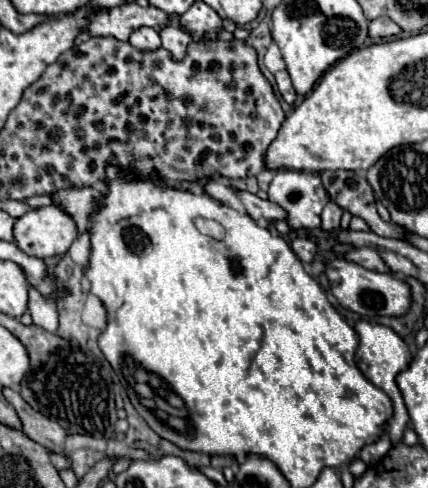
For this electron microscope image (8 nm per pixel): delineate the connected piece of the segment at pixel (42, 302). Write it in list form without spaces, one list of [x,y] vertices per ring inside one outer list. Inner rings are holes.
[[[30,288],[28,308],[30,308],[32,320],[38,326],[42,326],[48,332],[56,332],[58,330],[58,310],[56,310],[56,304],[46,300],[44,296],[40,296],[34,288]]]

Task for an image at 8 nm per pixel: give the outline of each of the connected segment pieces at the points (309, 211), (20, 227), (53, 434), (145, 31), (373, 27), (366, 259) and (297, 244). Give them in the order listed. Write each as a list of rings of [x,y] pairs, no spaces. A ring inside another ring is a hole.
[[[278,170],[268,188],[268,200],[280,204],[288,212],[286,222],[292,230],[314,230],[320,226],[320,212],[330,196],[322,186],[320,174]]]
[[[58,204],[30,210],[14,224],[16,244],[26,254],[42,260],[64,254],[76,238],[78,226],[74,218]]]
[[[4,388],[2,392],[4,392],[6,400],[16,408],[16,412],[22,420],[22,432],[30,440],[34,440],[34,442],[42,444],[44,448],[48,448],[48,452],[64,454],[64,440],[68,436],[66,430],[60,428],[58,422],[54,422],[54,420],[46,418],[44,414],[36,412],[34,408],[30,408],[18,392],[14,392],[10,388]]]
[[[136,28],[128,42],[140,50],[156,50],[160,48],[160,36],[154,28]]]
[[[376,18],[370,22],[368,32],[372,38],[390,38],[400,32],[400,26],[396,22],[392,22],[390,18]]]
[[[352,248],[348,254],[344,254],[344,260],[356,262],[356,264],[368,268],[368,270],[390,272],[390,268],[382,262],[382,258],[378,256],[378,252],[374,248]]]
[[[294,238],[290,246],[292,246],[294,254],[296,254],[304,264],[310,264],[310,262],[312,262],[312,258],[314,258],[314,254],[316,254],[316,244],[314,244],[312,240],[308,240],[308,238]]]

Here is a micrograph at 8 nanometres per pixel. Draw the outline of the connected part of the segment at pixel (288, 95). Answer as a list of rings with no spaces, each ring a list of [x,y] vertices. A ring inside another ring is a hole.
[[[282,70],[282,72],[276,74],[276,84],[278,84],[278,90],[280,90],[282,98],[284,98],[288,104],[294,104],[296,98],[298,98],[298,94],[296,94],[296,90],[294,90],[294,86],[292,86],[292,80],[290,80],[290,74],[288,74],[286,70]]]

